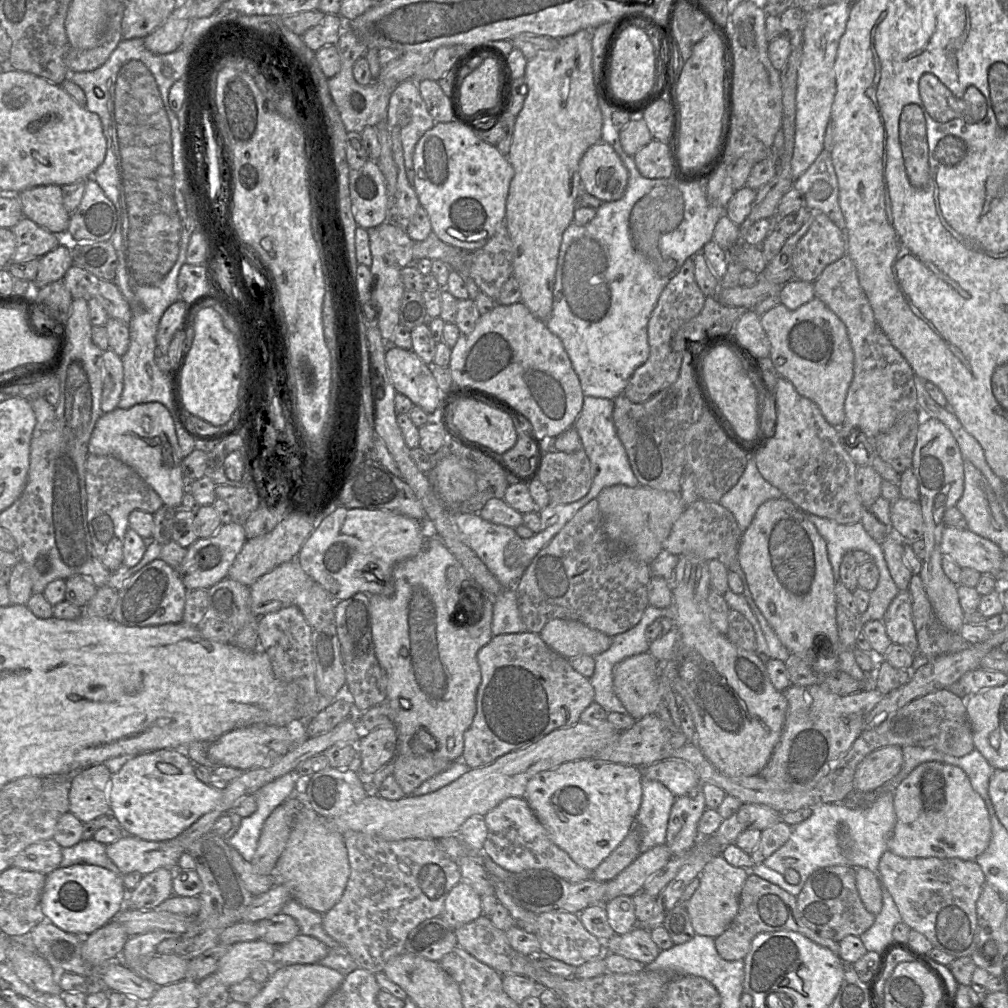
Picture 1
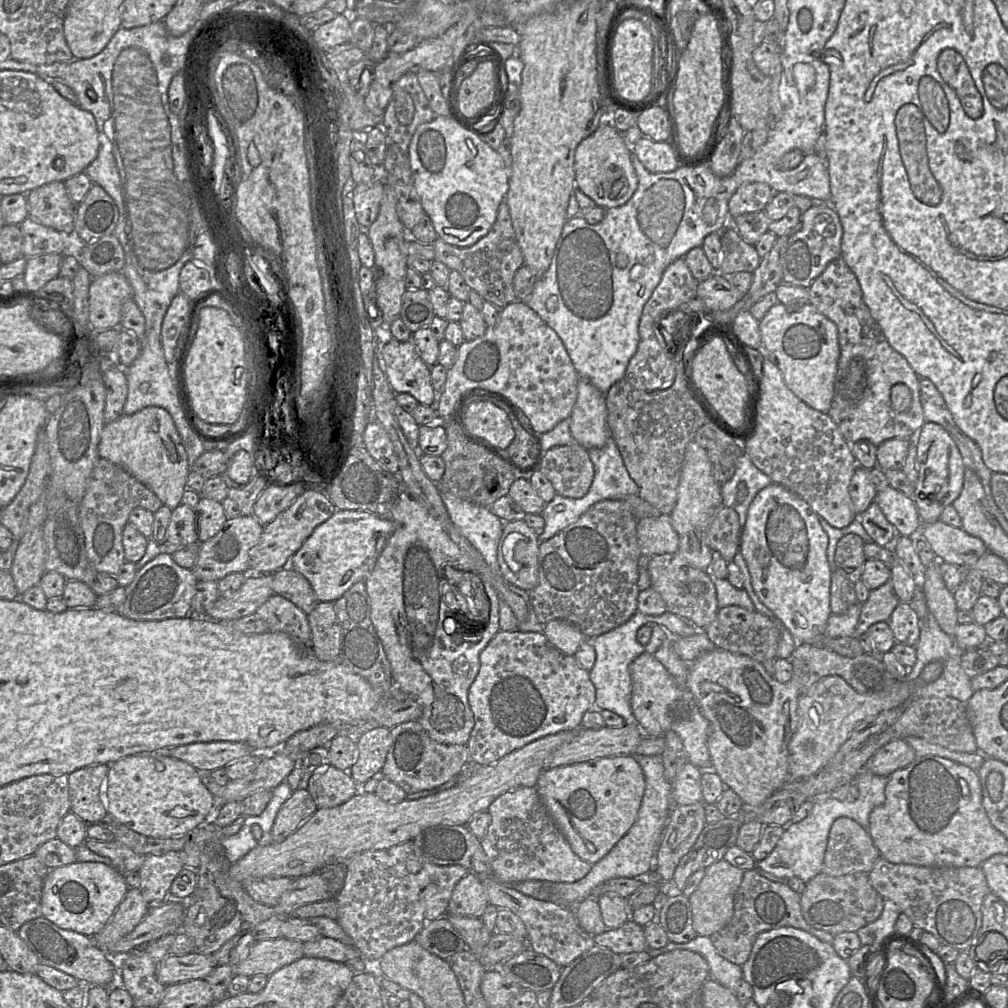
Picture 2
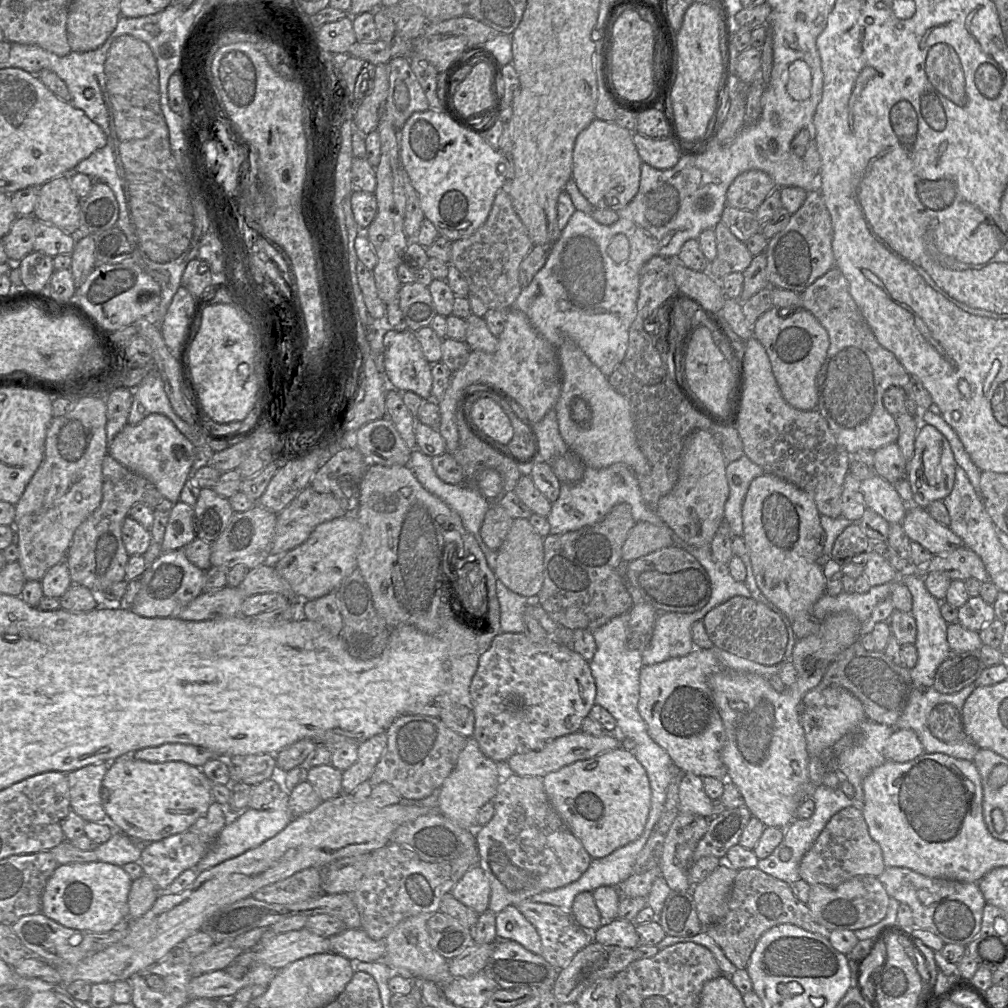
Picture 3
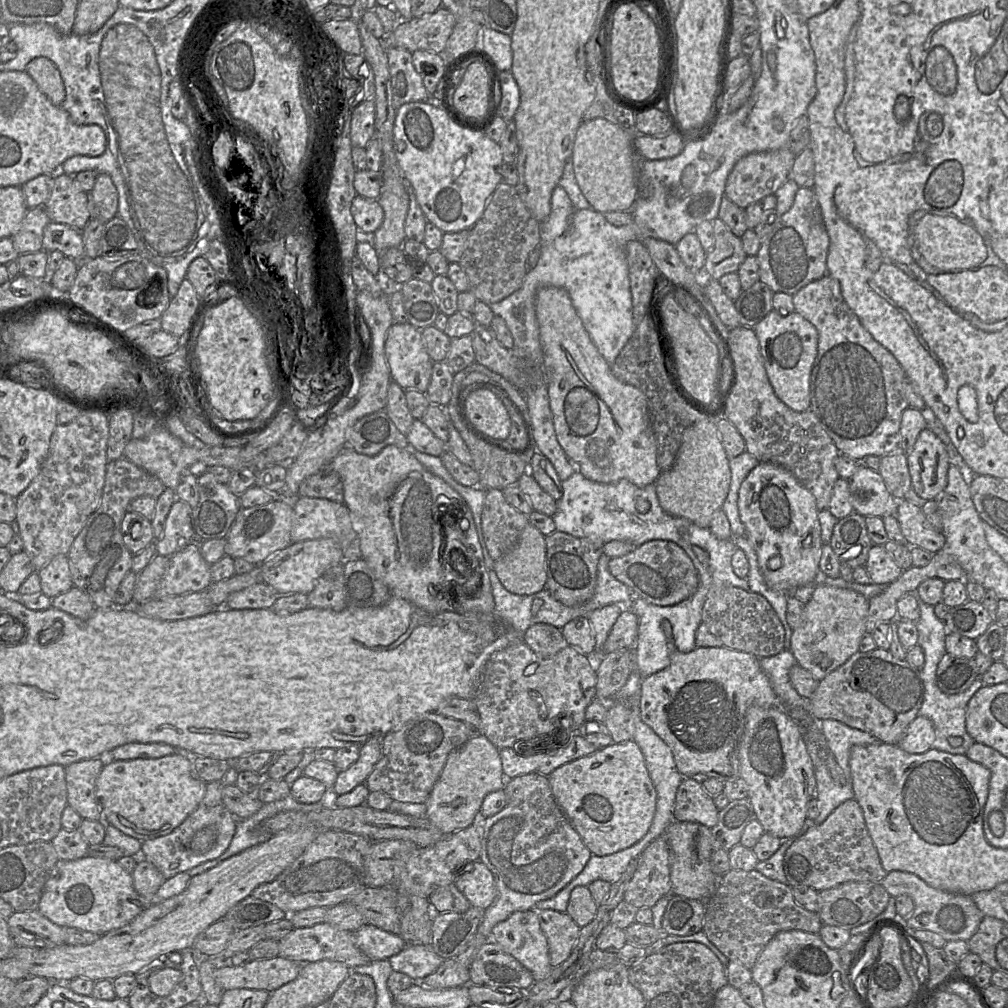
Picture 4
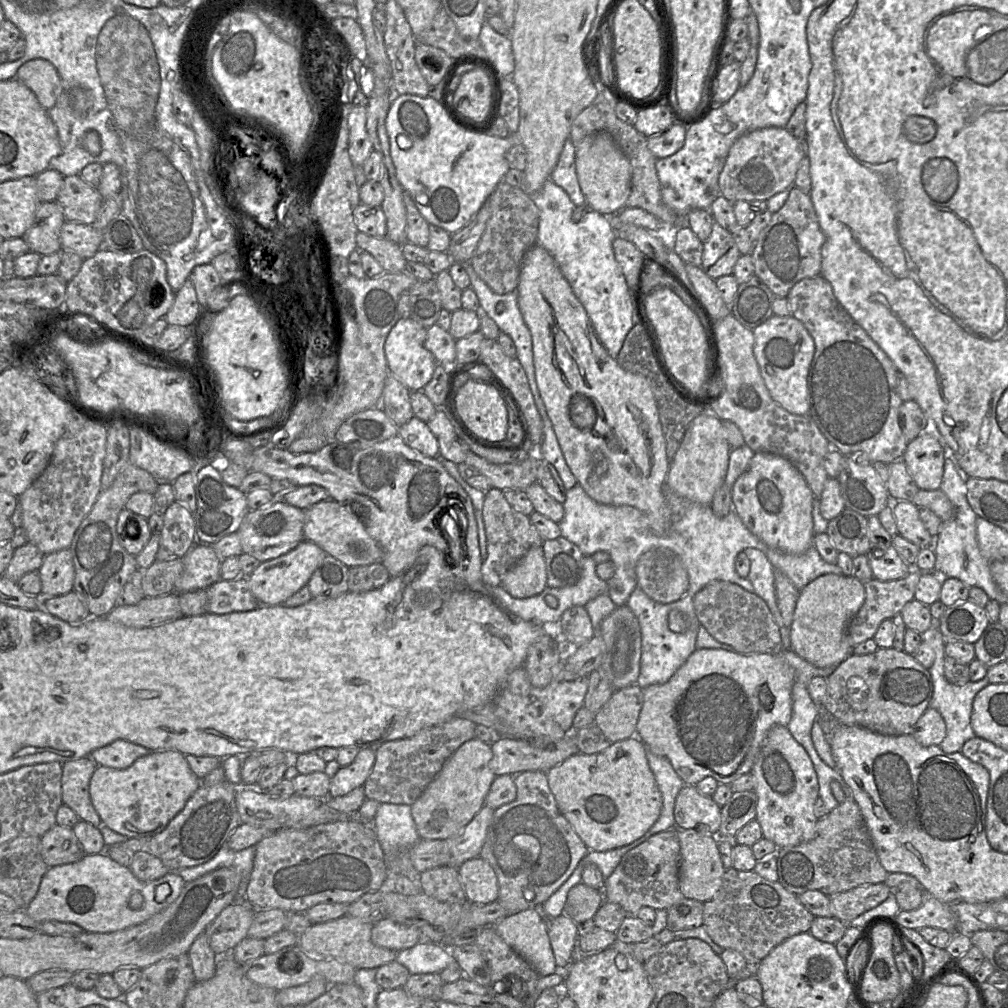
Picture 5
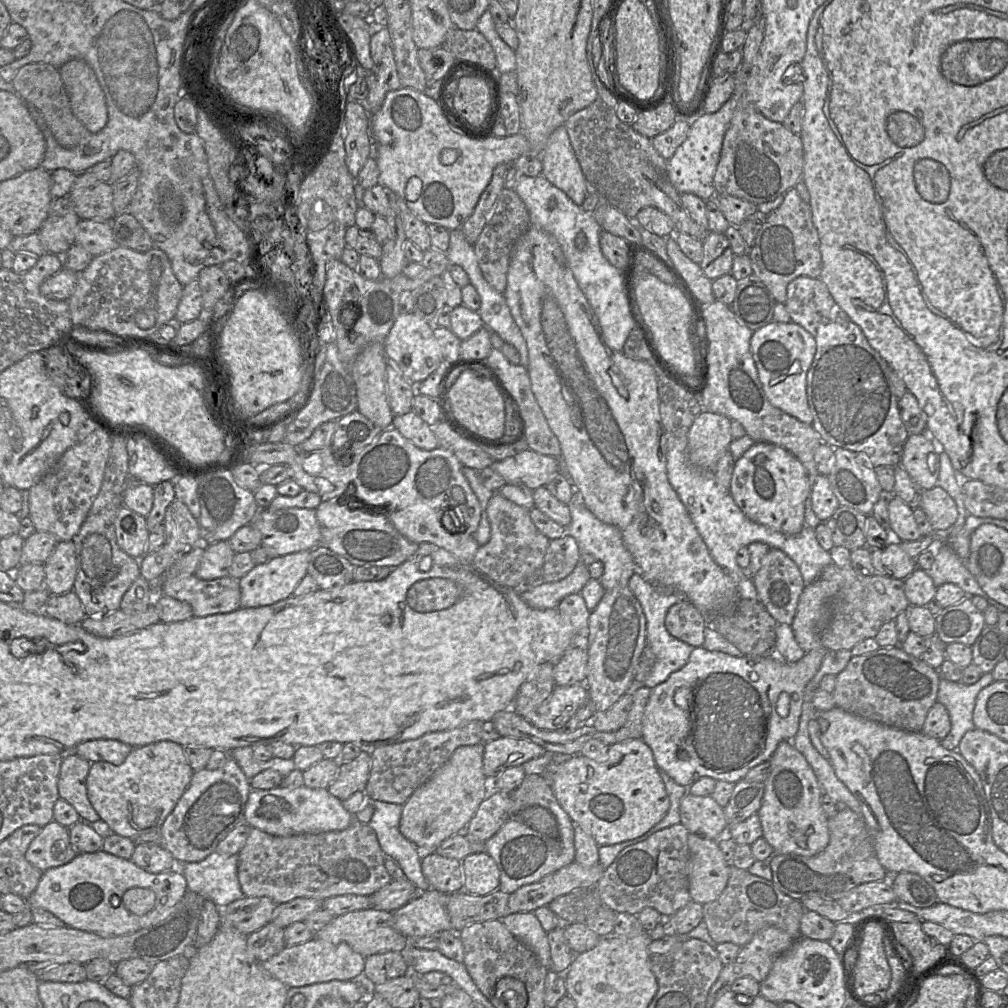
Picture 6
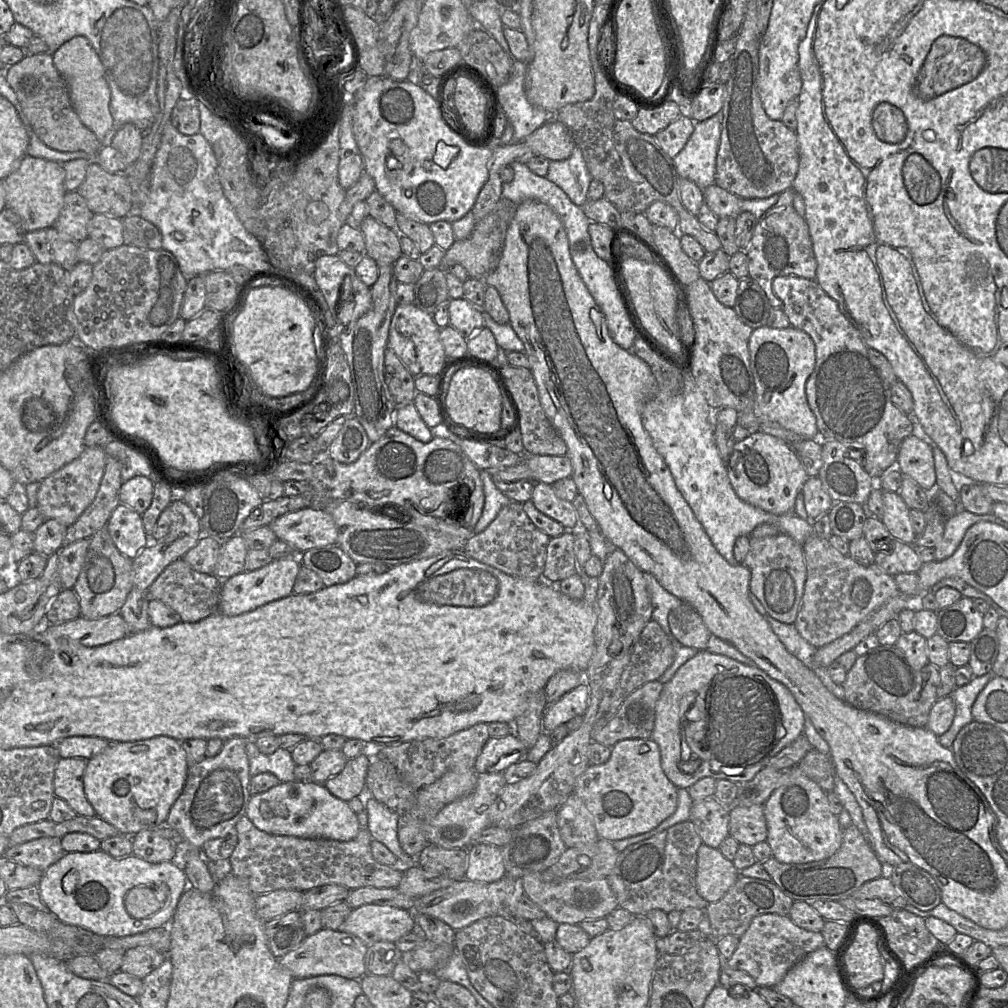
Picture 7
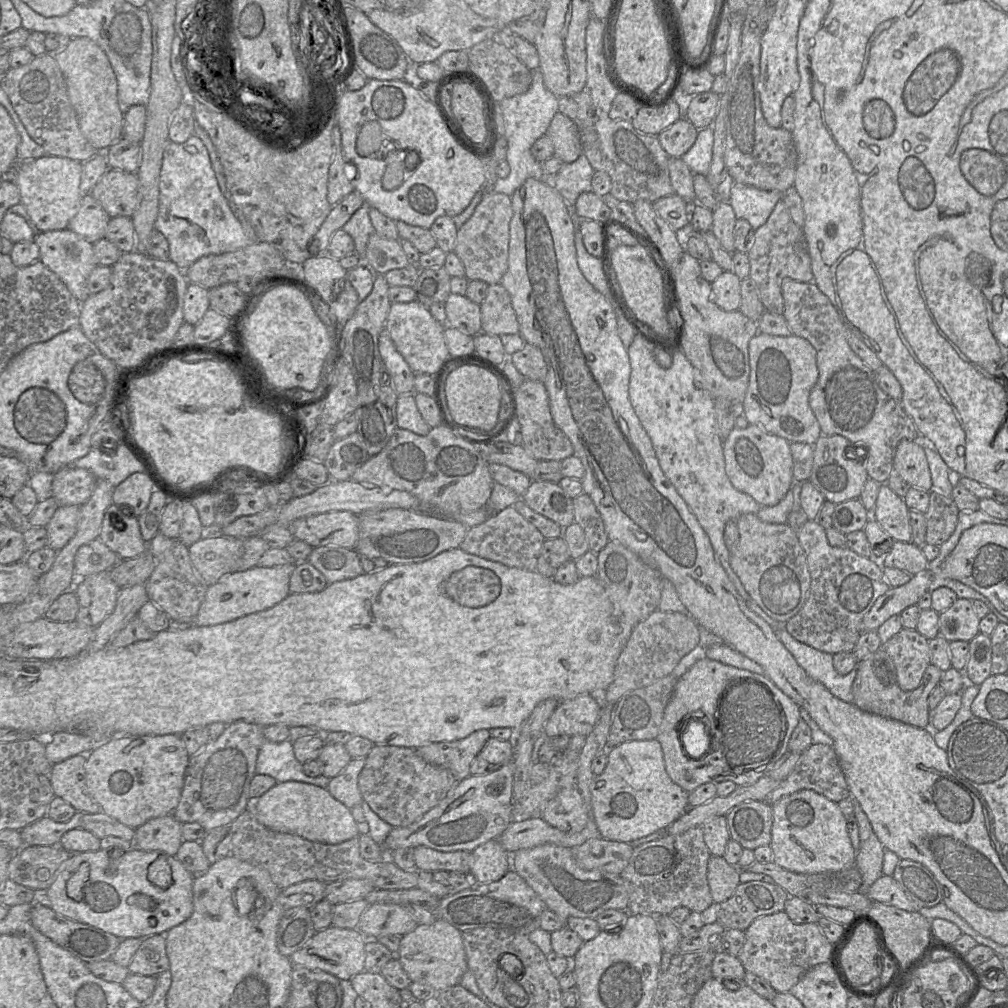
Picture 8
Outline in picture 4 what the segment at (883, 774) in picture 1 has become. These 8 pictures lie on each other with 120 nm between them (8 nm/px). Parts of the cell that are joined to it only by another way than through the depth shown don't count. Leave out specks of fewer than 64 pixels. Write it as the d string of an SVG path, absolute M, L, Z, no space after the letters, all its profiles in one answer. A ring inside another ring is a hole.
M918 715L908 726L897 745L909 754L925 753L933 749L935 730L933 723Z

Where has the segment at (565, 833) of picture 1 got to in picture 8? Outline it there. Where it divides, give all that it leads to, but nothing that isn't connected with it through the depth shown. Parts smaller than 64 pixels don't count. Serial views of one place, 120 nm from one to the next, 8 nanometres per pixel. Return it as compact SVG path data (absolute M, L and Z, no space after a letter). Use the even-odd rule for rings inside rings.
M633 740L608 748L607 765L591 783L592 814L601 837L632 842L658 830L666 830L689 807L689 792L668 775L660 742Z

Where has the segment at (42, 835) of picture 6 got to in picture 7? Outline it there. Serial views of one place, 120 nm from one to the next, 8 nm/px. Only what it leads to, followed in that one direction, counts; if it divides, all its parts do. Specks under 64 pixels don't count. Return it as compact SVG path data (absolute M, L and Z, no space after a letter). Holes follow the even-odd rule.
M41 837L9 846L5 850L3 858L45 871L64 854L61 838Z

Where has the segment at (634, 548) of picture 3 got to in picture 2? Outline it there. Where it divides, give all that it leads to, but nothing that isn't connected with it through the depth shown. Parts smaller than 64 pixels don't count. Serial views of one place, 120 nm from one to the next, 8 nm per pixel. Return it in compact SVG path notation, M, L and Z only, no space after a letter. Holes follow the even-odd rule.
M670 515L639 519L636 532L642 556L678 552L679 536Z

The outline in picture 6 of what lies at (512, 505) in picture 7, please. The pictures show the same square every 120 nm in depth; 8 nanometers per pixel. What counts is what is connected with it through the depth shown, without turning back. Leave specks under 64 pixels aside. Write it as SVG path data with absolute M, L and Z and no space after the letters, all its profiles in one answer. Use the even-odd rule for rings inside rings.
M494 492L487 505L489 541L478 548L473 565L493 582L526 591L541 581L541 572L550 540L533 524L530 510Z

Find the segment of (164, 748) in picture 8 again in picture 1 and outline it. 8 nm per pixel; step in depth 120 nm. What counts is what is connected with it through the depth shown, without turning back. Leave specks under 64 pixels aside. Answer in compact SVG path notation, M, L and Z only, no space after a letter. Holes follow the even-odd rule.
M161 749L146 752L127 760L112 774L108 797L110 814L122 826L124 833L142 840L161 842L176 838L199 818L212 811L222 797L219 791L201 782L195 774L195 764L184 750Z

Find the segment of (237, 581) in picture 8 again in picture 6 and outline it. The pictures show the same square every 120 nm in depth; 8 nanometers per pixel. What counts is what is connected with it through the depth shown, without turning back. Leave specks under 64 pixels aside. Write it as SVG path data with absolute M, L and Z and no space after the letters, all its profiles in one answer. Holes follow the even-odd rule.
M304 550L278 556L269 562L255 565L239 579L241 608L256 608L274 604L293 595L293 591L307 575L310 551Z

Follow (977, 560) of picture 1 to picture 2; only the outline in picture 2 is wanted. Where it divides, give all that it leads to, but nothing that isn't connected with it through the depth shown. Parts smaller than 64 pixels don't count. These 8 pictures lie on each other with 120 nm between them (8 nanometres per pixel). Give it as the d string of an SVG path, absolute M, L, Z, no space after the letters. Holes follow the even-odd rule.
M941 520L924 524L917 535L928 542L936 559L962 569L970 567L987 552L982 540Z

